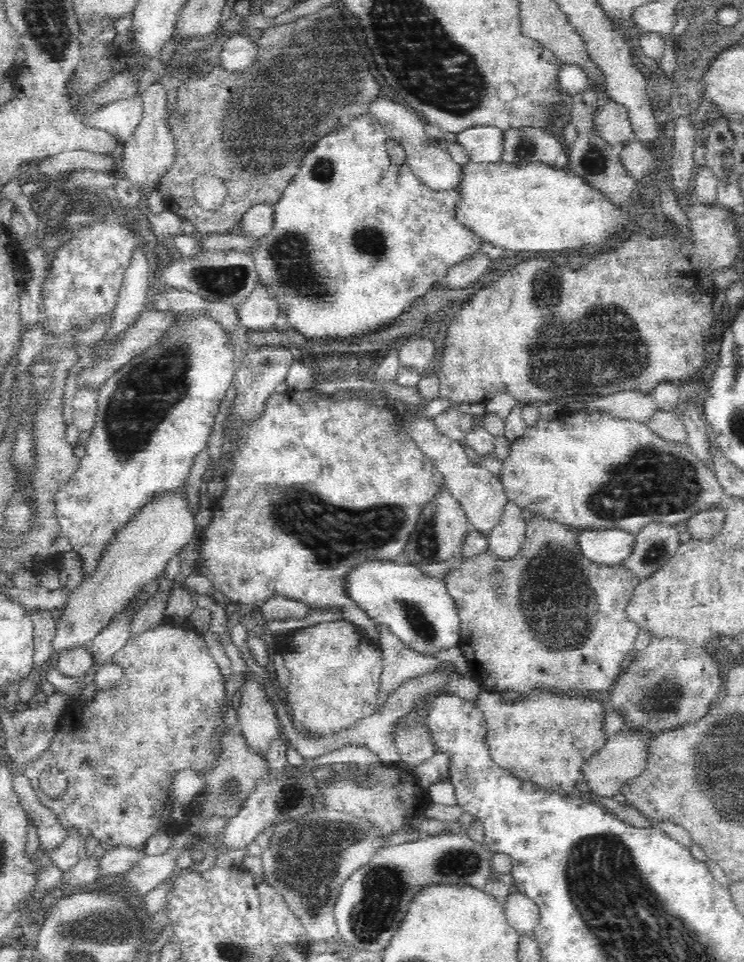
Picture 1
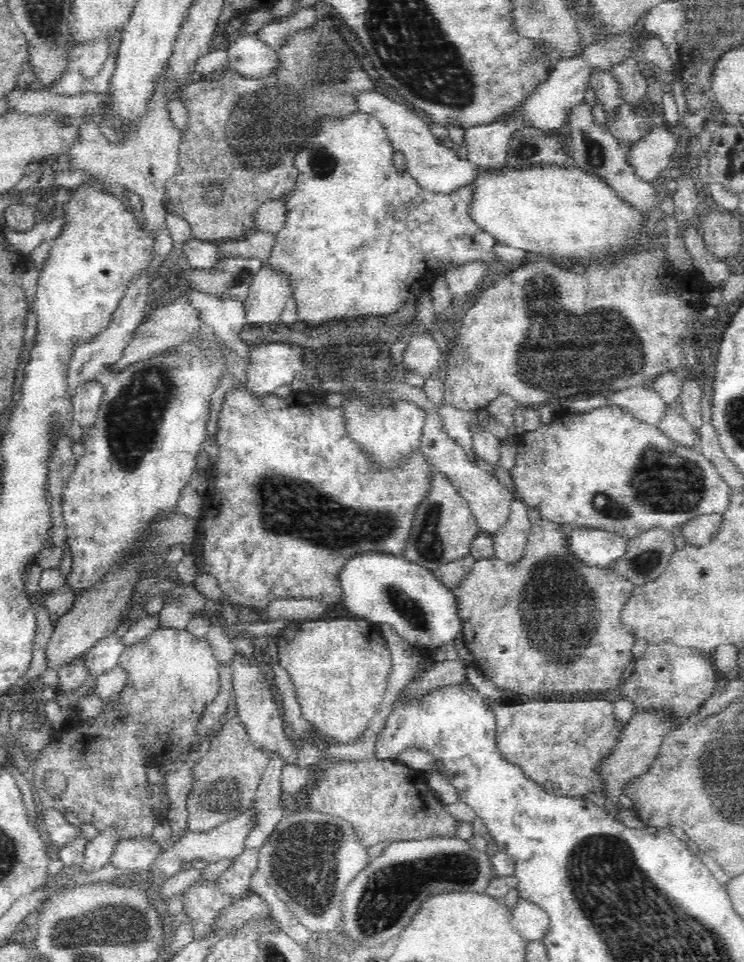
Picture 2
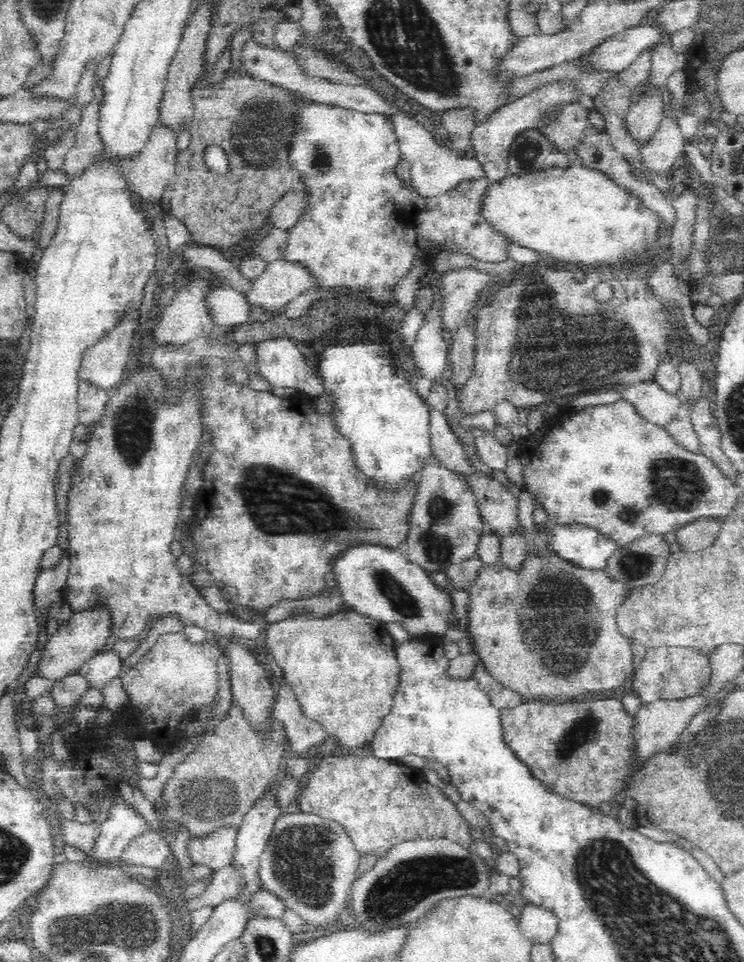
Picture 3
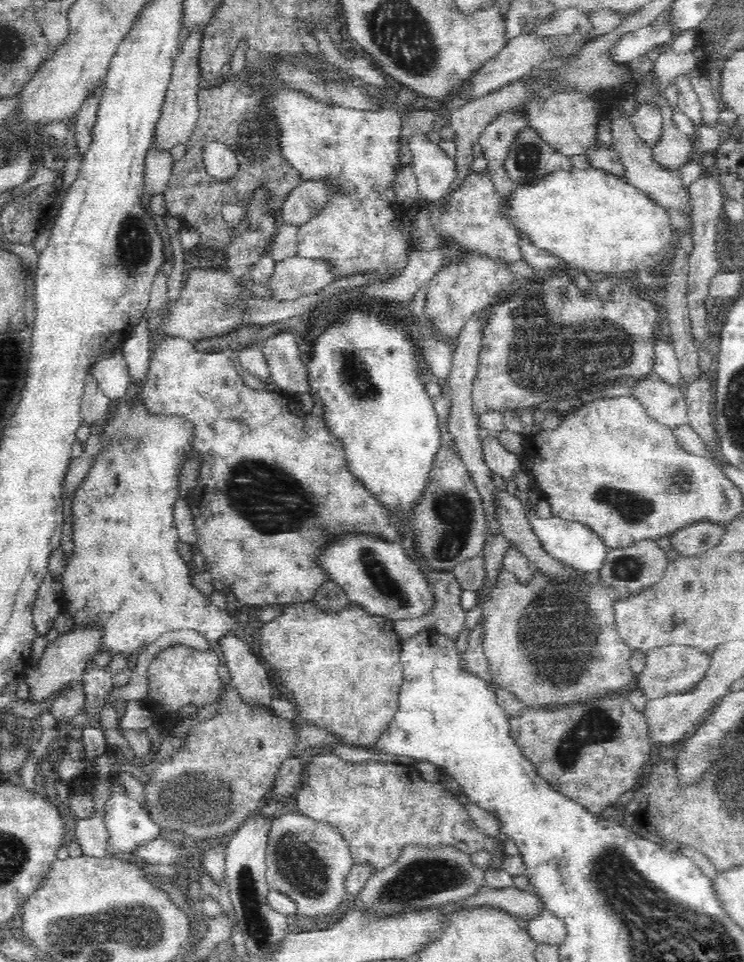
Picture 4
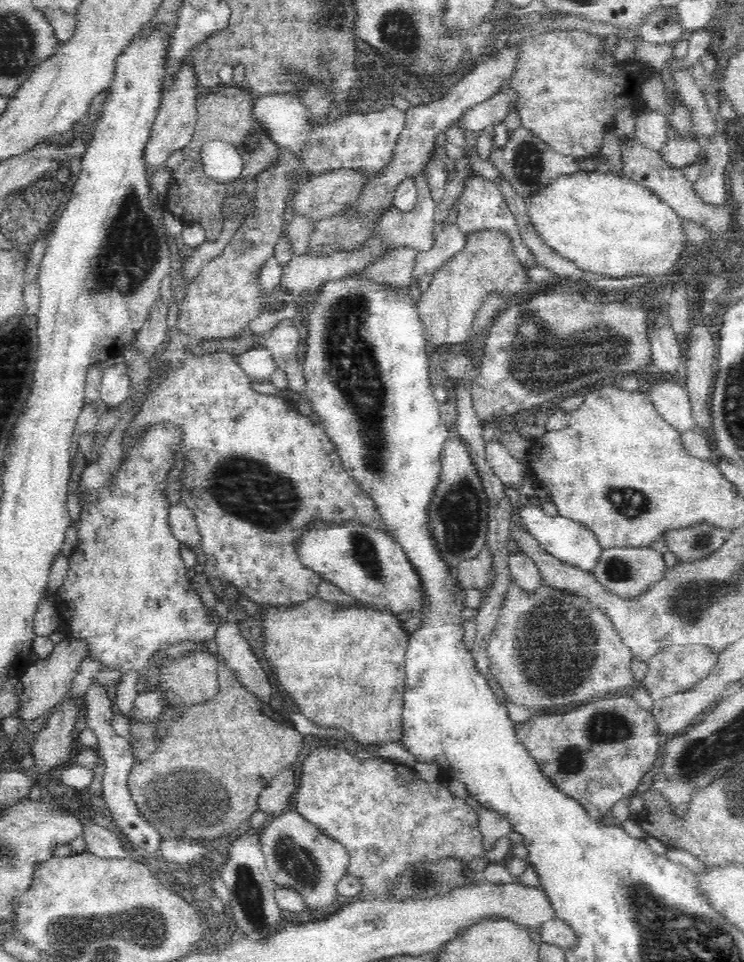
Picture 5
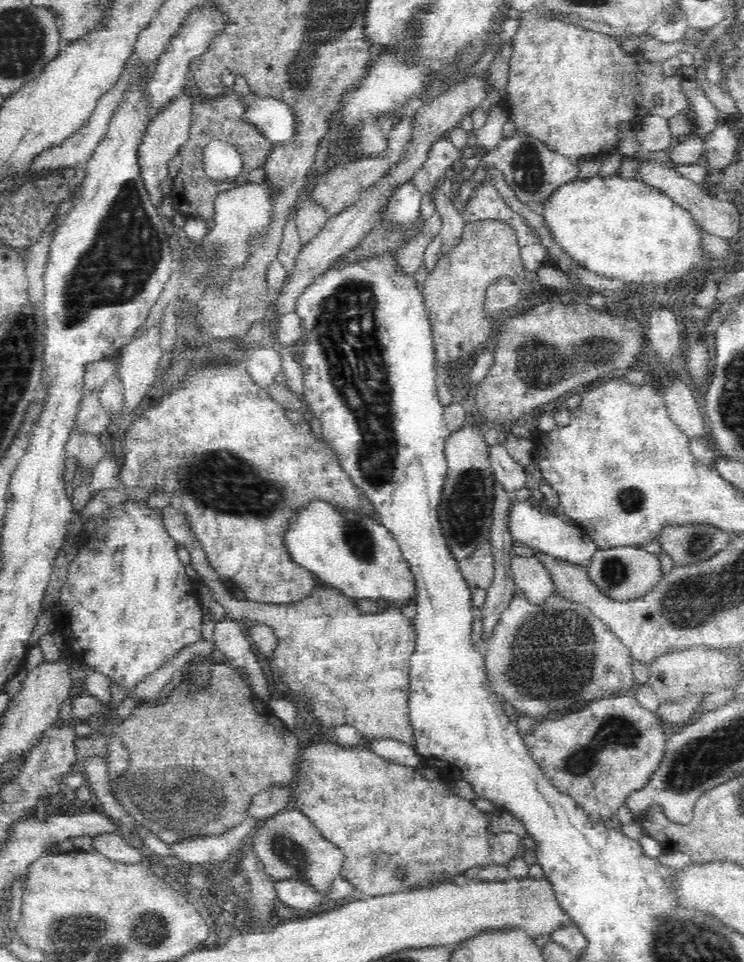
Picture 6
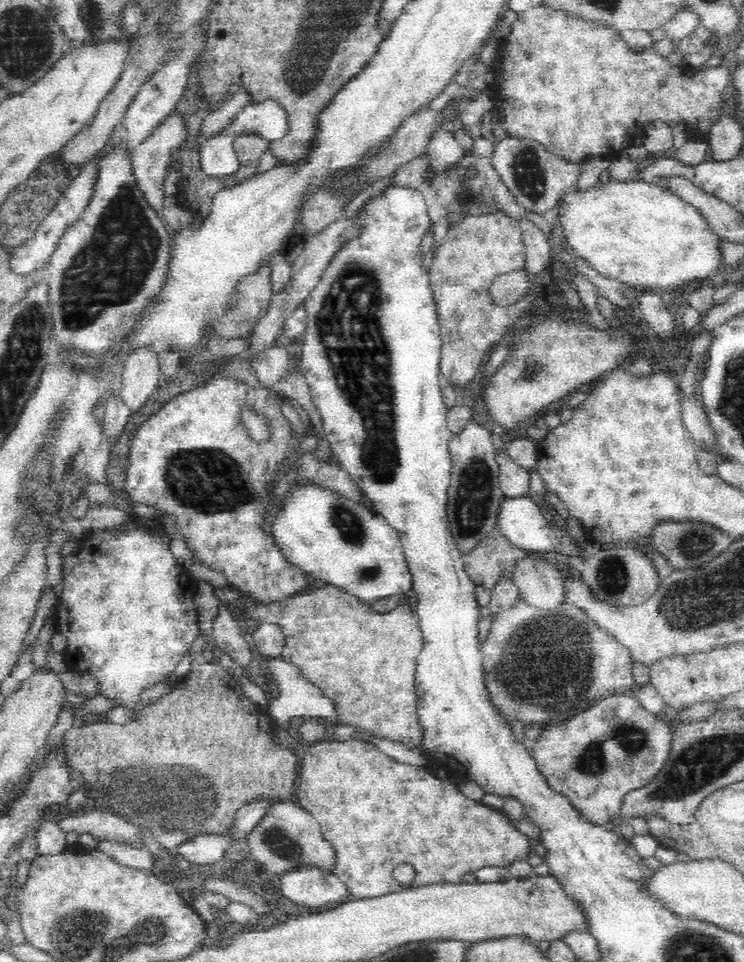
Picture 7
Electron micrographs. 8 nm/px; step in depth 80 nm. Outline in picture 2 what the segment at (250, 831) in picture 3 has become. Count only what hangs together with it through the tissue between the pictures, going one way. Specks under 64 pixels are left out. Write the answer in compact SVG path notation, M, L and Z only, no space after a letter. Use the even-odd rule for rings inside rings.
M278 751L271 753L268 766L252 804L252 809L257 812L258 825L254 825L252 832L248 834L244 849L260 850L266 839L276 830L280 820L286 815L279 801L282 768L286 764L287 762L281 753Z

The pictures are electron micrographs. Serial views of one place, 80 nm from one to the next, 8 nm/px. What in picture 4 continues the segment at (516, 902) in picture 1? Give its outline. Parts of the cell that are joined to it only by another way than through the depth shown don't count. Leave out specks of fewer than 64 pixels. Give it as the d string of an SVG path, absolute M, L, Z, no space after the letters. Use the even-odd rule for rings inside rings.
M542 908L526 922L530 938L537 944L558 944L565 937L561 918Z

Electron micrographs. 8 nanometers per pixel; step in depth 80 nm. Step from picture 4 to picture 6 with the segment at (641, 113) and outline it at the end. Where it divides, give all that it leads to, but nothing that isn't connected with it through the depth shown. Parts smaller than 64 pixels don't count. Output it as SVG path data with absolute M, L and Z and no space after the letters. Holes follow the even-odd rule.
M647 116L636 124L634 131L638 136L641 150L660 152L670 148L673 139L670 133L668 119L661 116Z

